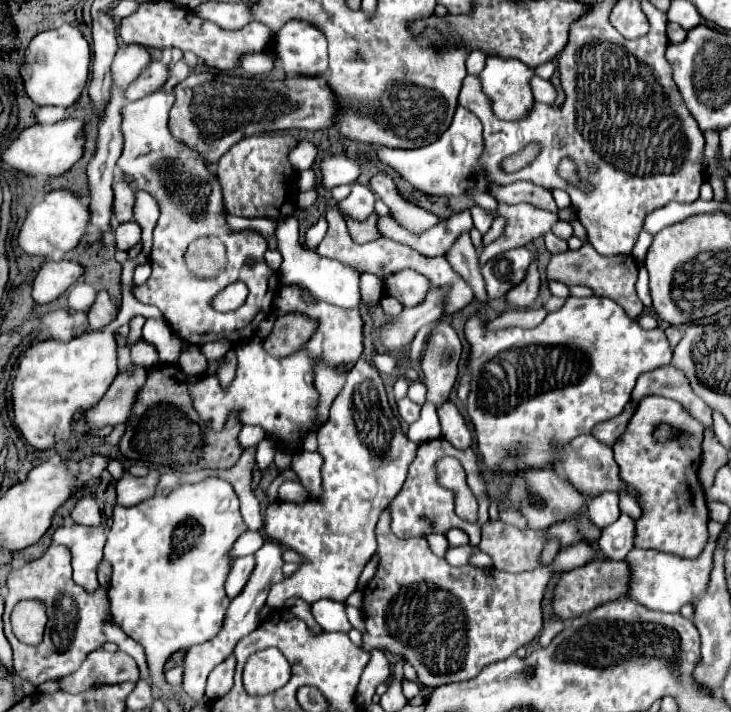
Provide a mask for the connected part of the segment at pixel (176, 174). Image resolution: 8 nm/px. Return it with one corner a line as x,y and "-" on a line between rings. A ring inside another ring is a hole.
158,91
122,107
120,131
124,135
124,151
118,159
118,169
132,175
138,189
154,195
162,211
154,227
154,245
150,253
152,275
144,285
130,287
130,291
140,303
158,307
170,329
190,345
204,345
220,337
228,337
238,345
248,341
256,333
260,321
268,317
272,299
280,289
278,275
264,261
268,249
266,239
258,231
232,231
224,223
222,191
216,177
196,159
196,155
192,155
192,151
184,151
184,145
172,139
168,131
168,111
174,101
173,94
-
200,237
222,239
228,253
228,265
220,271
220,277
198,279
188,271
184,259
186,249
-
250,259
252,263
248,265
-
236,281
246,283
250,291
246,303
232,313
218,313
212,307
212,299

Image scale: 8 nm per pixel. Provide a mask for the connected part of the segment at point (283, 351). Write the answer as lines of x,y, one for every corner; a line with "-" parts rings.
292,313
292,315
282,315
276,319
274,329
270,335
264,339
264,351
272,353
276,358
285,358
302,347
302,343
308,341
312,335
316,323
304,315

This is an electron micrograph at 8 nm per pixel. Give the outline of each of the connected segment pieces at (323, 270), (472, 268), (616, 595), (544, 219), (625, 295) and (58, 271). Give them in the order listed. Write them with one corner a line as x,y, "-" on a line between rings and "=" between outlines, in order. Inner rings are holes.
286,217
286,219
278,221
278,227
274,231
274,237
276,237
276,243
278,243
278,251
284,257
284,261
280,265
280,271
278,271
282,281
284,283
306,285
318,299
328,301
332,305
338,305
342,309
358,307
360,305
360,289
358,289
360,273
352,271
351,267
334,259
320,257
318,253
308,253
306,249
302,249
300,237
296,233
298,233
298,219
294,219
294,217
=
462,233
454,241
454,245
446,251
444,257
454,267
454,271
460,273
460,276
472,287
474,297
480,303
486,303
488,297
486,297
486,291
484,291
484,279
480,272
479,254
470,241
470,235
=
606,559
592,561
560,577
560,583
554,591
554,611
560,619
580,617
602,603
626,597
626,585
628,585
628,565
624,561
606,561
=
498,203
498,217
506,221
504,233
488,247
484,247
484,251
480,253
480,263
486,263
490,257
500,255
504,251
526,247
528,243
548,233
552,223
558,219
556,213
532,207
528,203
520,203
520,205
=
584,243
578,251
564,251
564,253
552,255
552,261
548,265
548,281
560,281
568,287
572,285
590,287
596,297
608,297
616,301
632,319
636,319
644,309
634,289
636,275
638,275
638,267
632,255
604,257
604,255
598,255
590,243
=
46,261
32,281
34,303
44,305
58,299
80,275
82,267
74,261

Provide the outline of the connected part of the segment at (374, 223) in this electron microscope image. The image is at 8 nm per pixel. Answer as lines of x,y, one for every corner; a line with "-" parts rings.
376,213
370,215
364,223
358,223
358,221
352,221
352,219
346,219
346,223
348,223
350,237
356,243
366,243
366,241
382,237
382,233
378,231
378,215

